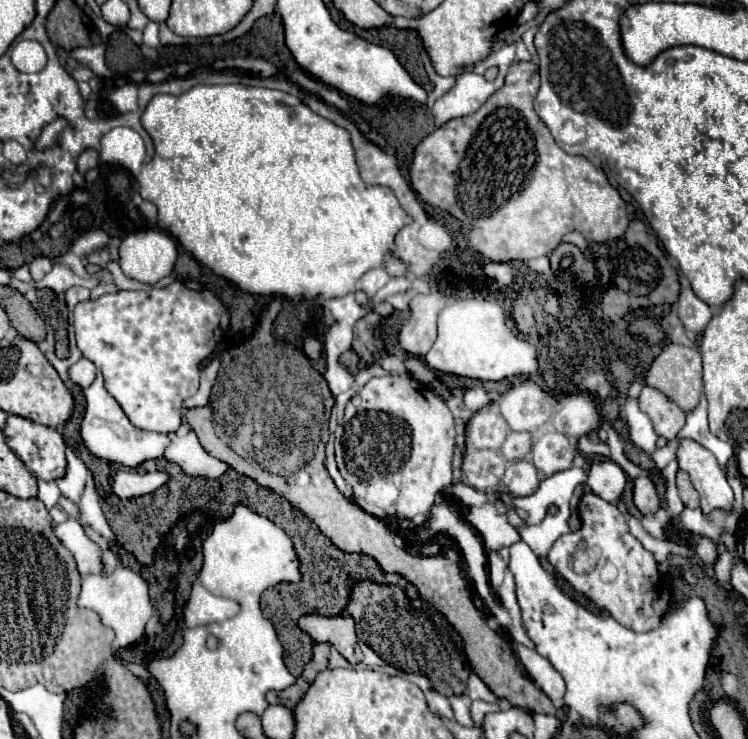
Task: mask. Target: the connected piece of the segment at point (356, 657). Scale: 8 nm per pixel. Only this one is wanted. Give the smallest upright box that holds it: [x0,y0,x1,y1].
[298,616,362,664]

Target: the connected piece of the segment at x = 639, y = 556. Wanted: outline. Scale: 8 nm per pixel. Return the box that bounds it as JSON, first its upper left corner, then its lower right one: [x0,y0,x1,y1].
[548,490,670,632]

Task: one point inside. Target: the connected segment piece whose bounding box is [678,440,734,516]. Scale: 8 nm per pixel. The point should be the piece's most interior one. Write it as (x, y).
(708, 478)

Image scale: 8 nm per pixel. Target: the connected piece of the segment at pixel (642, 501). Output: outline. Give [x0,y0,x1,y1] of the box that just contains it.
[634,476,660,516]

